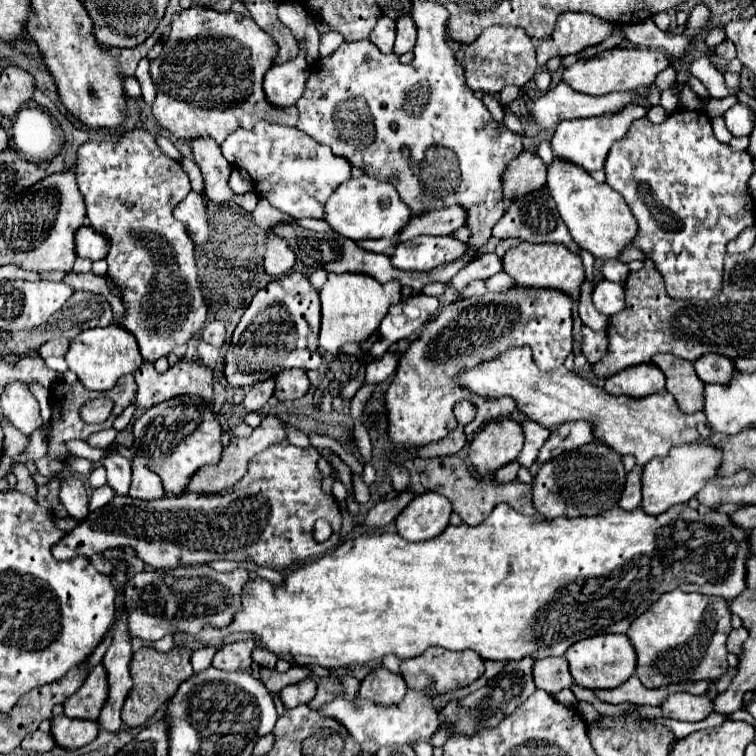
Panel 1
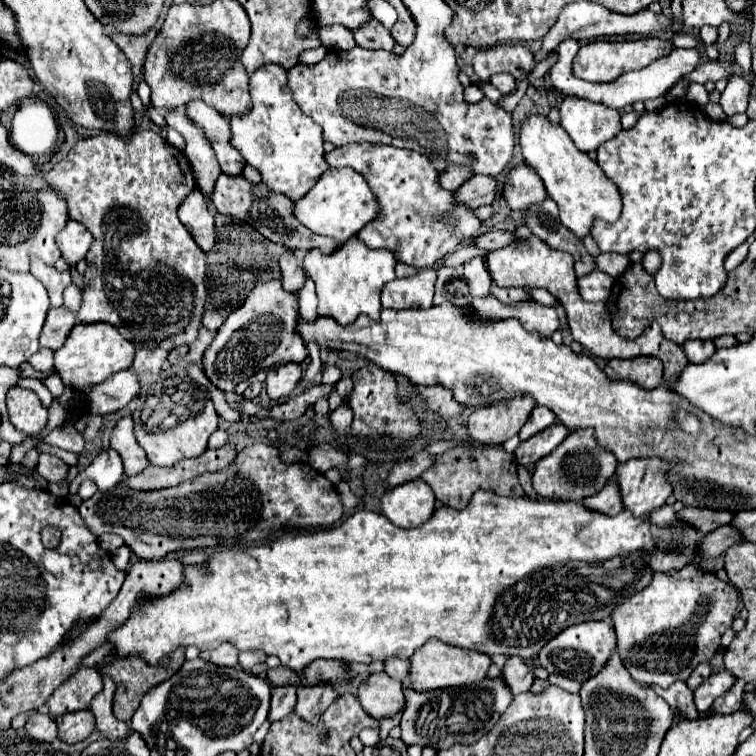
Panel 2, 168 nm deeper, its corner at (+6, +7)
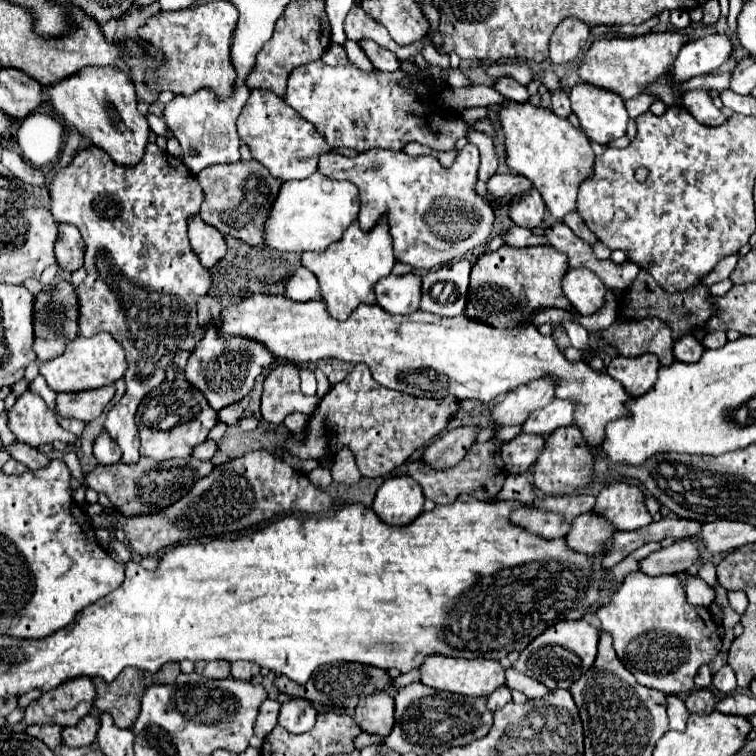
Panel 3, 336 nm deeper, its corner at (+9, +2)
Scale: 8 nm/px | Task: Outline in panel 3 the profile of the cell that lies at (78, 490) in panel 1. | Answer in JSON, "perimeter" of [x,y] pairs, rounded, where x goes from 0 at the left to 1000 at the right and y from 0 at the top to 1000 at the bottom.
{"perimeter":[[[17,585],[12,590],[4,590],[4,595],[17,606],[17,608],[25,608],[28,614],[33,614],[36,619],[41,622],[52,622],[57,616],[65,614],[65,603],[54,601],[49,593],[38,590],[38,587],[28,587],[28,585]]]}

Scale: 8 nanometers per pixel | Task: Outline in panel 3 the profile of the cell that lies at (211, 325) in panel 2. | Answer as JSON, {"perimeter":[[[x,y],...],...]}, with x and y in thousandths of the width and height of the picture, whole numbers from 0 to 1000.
{"perimeter":[[[276,389],[266,392],[266,397],[263,397],[261,402],[263,402],[261,415],[263,415],[263,429],[266,429],[266,431],[269,431],[276,421],[284,421],[284,418],[290,415],[290,410],[292,410],[290,397],[282,394],[282,392],[276,392]]]}

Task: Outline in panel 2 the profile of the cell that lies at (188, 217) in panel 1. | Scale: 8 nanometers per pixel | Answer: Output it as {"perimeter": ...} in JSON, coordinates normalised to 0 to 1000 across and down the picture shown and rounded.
{"perimeter":[[[257,250],[238,269],[235,287],[243,295],[243,300],[251,306],[257,319],[270,332],[280,329],[280,324],[283,324],[283,287],[278,284],[278,279],[272,274],[272,263],[262,250]]]}

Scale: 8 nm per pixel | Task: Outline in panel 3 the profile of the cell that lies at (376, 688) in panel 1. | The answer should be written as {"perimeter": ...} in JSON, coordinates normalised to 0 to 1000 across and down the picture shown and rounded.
{"perimeter":[[[499,915],[493,921],[478,923],[470,937],[470,955],[480,968],[512,974],[520,966],[522,929],[512,915]]]}

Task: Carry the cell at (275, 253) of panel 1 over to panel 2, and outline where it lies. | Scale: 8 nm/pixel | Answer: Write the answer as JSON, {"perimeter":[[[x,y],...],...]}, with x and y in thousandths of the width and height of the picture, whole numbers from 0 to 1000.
{"perimeter":[[[376,332],[368,343],[368,351],[373,356],[373,374],[376,374],[376,382],[392,388],[402,372],[405,372],[405,364],[402,358],[394,353],[392,343],[389,343],[389,335],[386,332]]]}

